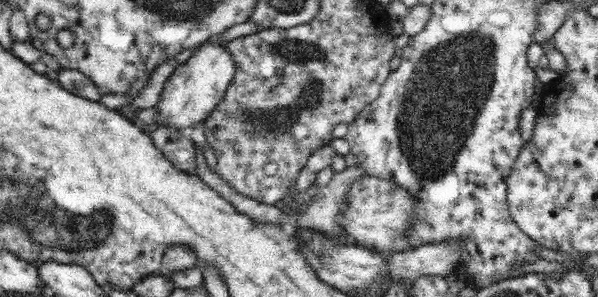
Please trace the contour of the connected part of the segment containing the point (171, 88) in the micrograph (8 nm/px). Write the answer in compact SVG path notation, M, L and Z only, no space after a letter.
M208 39L193 49L186 62L176 64L165 82L158 104L163 114L161 120L164 125L182 129L193 123L205 121L214 107L222 102L236 76L236 61L232 52L228 52L226 43Z

